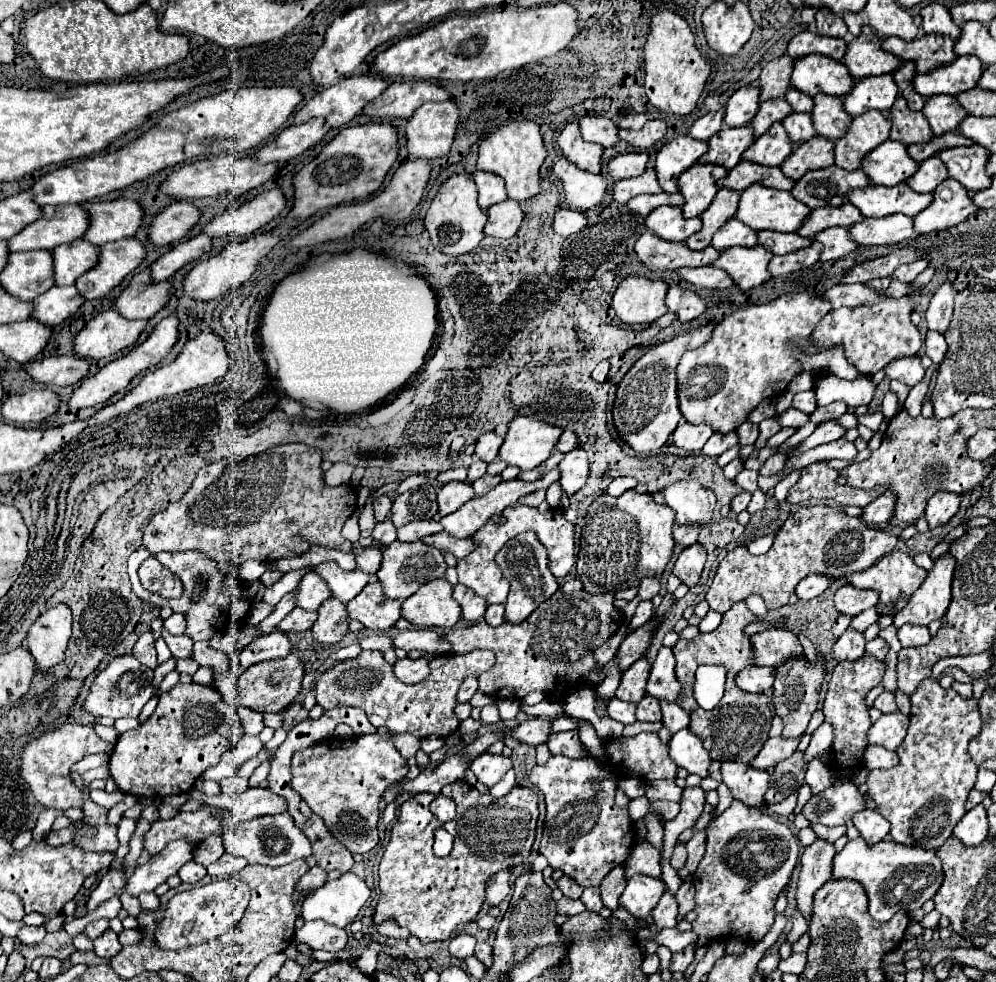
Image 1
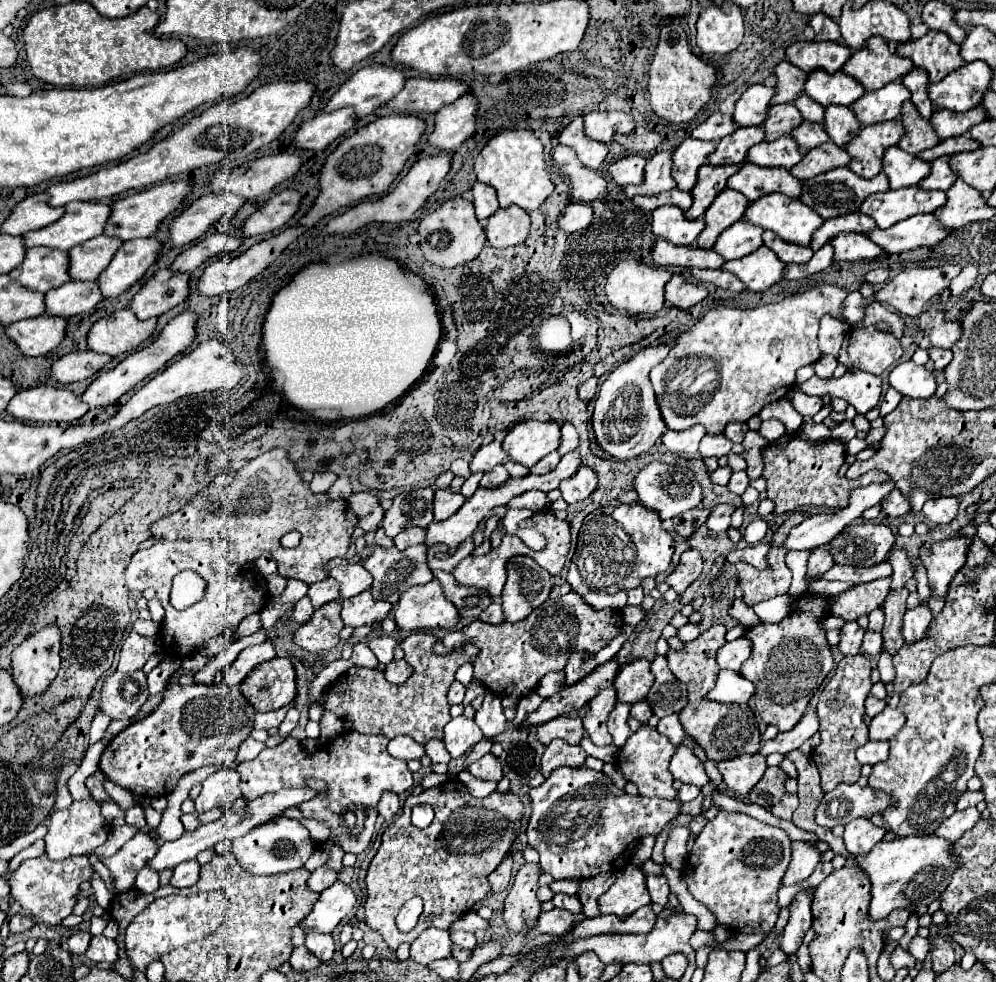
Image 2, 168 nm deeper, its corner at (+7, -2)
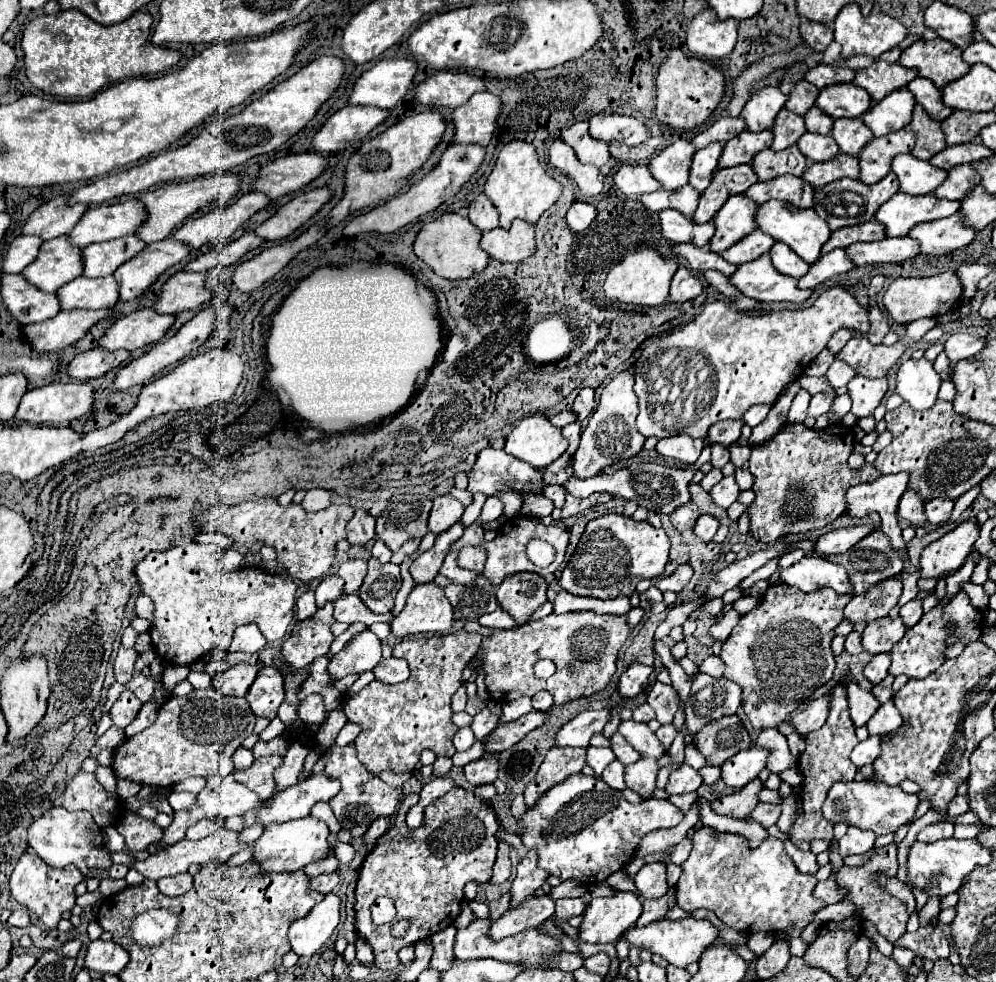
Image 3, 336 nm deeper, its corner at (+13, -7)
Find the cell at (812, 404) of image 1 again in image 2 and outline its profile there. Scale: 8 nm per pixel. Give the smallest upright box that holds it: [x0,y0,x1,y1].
[790,388,822,418]

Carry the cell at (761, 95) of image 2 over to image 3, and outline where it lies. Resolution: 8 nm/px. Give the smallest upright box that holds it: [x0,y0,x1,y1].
[742,87,786,131]

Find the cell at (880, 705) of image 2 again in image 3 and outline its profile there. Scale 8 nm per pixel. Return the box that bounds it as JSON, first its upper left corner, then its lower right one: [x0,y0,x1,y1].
[846,675,880,727]

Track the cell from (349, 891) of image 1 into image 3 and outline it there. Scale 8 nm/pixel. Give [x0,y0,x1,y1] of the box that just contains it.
[288,893,340,957]

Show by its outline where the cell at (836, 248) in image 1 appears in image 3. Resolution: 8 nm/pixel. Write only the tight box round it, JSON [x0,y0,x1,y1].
[846,237,920,265]

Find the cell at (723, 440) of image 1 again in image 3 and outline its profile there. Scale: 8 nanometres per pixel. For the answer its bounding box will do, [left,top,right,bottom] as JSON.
[710,445,730,469]

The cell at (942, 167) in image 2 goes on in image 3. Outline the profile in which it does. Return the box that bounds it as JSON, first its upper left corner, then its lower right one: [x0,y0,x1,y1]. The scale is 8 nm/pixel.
[934,165,980,201]

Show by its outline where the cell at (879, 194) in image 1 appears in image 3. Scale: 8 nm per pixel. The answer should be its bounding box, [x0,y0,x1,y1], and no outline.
[876,193,960,237]

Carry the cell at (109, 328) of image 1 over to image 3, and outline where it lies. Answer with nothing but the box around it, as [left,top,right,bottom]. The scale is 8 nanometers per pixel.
[100,309,174,351]

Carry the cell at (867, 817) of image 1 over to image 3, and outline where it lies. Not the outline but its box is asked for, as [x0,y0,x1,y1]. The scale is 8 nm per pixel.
[838,827,876,857]

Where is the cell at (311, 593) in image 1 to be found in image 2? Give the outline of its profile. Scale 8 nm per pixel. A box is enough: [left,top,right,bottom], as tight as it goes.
[306,578,338,608]

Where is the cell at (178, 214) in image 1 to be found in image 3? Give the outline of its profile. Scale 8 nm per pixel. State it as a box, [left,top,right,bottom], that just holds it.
[174,191,272,249]

